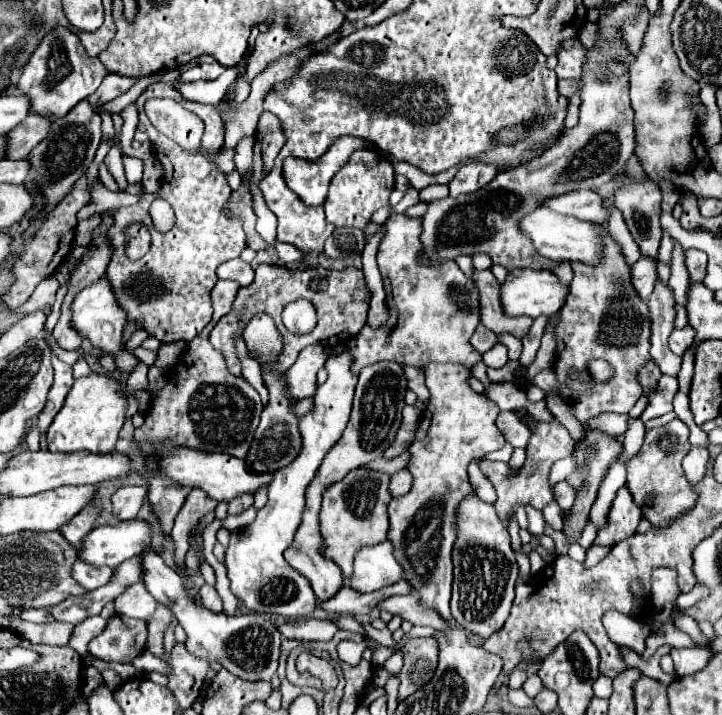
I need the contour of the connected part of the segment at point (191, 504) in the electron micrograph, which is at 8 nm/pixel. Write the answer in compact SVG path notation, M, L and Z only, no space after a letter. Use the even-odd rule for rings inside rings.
M192 490L180 510L180 514L176 516L176 524L172 528L172 540L174 540L174 546L176 546L176 552L174 552L174 562L176 566L186 574L186 552L188 552L188 532L190 528L202 518L206 516L208 512L212 512L216 508L218 502L214 502L214 498L210 498L206 492L202 490Z

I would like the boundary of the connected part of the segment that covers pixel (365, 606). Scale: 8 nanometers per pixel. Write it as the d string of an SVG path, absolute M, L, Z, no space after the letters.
M400 580L392 586L384 586L382 590L376 592L354 592L350 588L340 588L338 594L334 594L334 598L320 602L318 608L326 610L328 614L340 614L340 616L358 616L358 614L370 614L374 610L374 606L378 606L378 602L382 602L384 598L390 598L394 594L410 594L414 592L410 588L410 584L406 580Z

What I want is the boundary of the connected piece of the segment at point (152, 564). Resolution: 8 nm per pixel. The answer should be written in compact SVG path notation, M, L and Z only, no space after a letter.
M150 548L142 552L142 568L146 570L146 574L142 574L144 586L156 598L156 602L168 604L172 608L180 626L188 634L186 648L192 654L202 656L208 662L220 662L230 674L242 680L250 680L250 682L270 680L276 674L282 636L274 622L264 620L260 614L224 616L224 614L214 614L206 608L196 606L190 594L186 592L180 574L168 568L158 554L150 554Z

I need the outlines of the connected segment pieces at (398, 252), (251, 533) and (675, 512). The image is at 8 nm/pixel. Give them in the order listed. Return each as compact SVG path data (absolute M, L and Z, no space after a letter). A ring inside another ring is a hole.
M392 214L386 222L386 232L378 246L378 268L384 278L388 320L380 328L362 328L358 334L358 348L350 354L354 358L352 372L358 376L364 366L374 362L398 362L422 368L428 362L458 362L474 366L480 360L470 344L470 336L480 324L478 290L462 274L454 260L426 266L420 262L422 254L422 220L406 214Z
M340 354L336 358L328 358L326 370L328 380L318 386L314 394L314 406L304 416L300 416L298 428L302 434L302 450L298 458L286 468L278 468L274 472L274 478L268 486L268 502L258 510L256 520L242 528L236 538L230 538L230 544L226 548L224 566L228 570L230 578L230 590L238 598L238 602L254 612L268 612L268 614L280 614L280 616L296 616L304 618L316 610L316 596L310 588L310 582L298 574L286 560L284 550L292 544L294 534L300 526L302 510L304 510L304 492L312 478L316 476L318 466L322 464L322 458L326 452L340 440L348 418L352 410L352 398L356 380L350 372L352 358L350 354Z
M674 418L666 426L648 430L640 452L626 462L628 470L626 486L634 502L642 508L644 516L652 522L652 526L670 526L674 518L686 514L686 510L692 510L694 502L698 500L682 470L682 460L690 450L688 434L690 434L688 426L682 420Z

